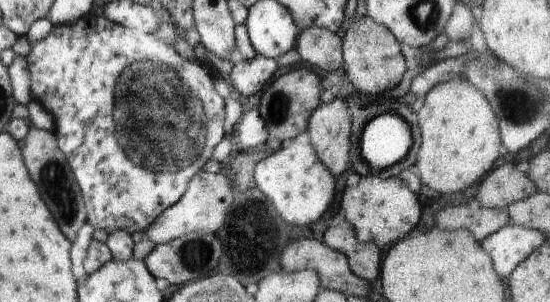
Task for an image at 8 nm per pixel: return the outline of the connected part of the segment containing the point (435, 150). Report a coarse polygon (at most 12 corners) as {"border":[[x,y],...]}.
{"border":[[459,78],[415,114],[423,185],[462,192],[493,169],[487,99]]}

